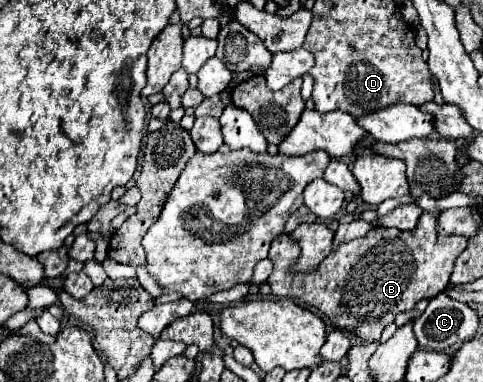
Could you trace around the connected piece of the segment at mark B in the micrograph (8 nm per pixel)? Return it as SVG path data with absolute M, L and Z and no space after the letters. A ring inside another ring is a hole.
M423 212L419 224L407 232L383 226L371 228L363 238L341 244L313 272L293 272L301 250L295 240L279 234L269 250L269 258L275 266L267 280L271 294L279 298L299 298L321 310L337 330L347 332L355 328L361 340L377 342L385 326L389 326L399 312L413 310L421 298L433 298L449 286L455 260L465 250L467 238L439 238L435 228L437 214L439 212Z

